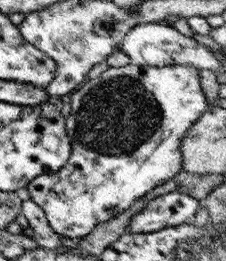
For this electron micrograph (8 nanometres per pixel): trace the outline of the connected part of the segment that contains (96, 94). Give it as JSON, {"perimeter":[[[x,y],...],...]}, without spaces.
{"perimeter":[[[132,64],[119,68],[108,68],[100,73],[96,79],[85,80],[78,88],[67,96],[70,103],[70,114],[64,119],[64,128],[70,139],[70,157],[57,172],[51,174],[42,174],[34,177],[30,183],[26,184],[29,198],[43,209],[46,222],[52,231],[64,237],[70,237],[78,240],[89,234],[96,224],[110,221],[114,215],[126,211],[137,199],[140,199],[145,193],[152,191],[155,187],[162,185],[176,173],[182,170],[180,148],[180,140],[186,134],[186,130],[193,126],[198,117],[209,107],[206,101],[206,95],[202,94],[198,81],[198,70],[191,65],[165,65],[162,67],[141,66],[135,67]]]}

